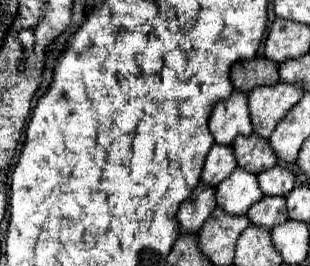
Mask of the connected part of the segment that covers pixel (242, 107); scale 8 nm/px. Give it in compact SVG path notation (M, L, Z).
M233 92L227 100L221 100L209 118L209 130L215 144L231 146L237 136L251 136L251 118L247 108L247 96Z

